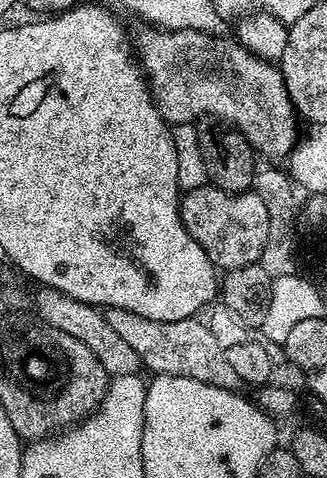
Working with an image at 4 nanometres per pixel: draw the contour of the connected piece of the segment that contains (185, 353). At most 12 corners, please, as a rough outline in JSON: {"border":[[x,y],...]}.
{"border":[[109,309],[110,328],[149,374],[241,388],[200,319]]}

